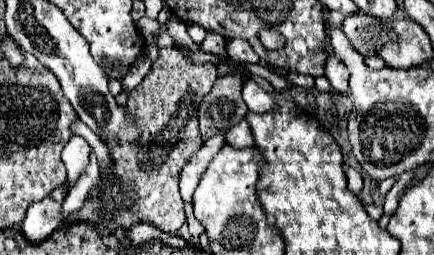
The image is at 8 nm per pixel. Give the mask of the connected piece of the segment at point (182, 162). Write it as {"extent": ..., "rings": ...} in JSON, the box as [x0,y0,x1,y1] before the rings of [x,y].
{"extent":[69,47,217,233],"rings":[[[175,47],[159,49],[159,59],[153,63],[143,83],[129,93],[127,101],[127,111],[135,115],[141,129],[139,147],[131,149],[137,165],[129,165],[129,145],[111,145],[107,141],[115,163],[111,177],[103,177],[101,185],[91,191],[85,205],[69,219],[89,221],[109,231],[117,229],[119,225],[123,229],[129,229],[131,223],[149,221],[161,231],[175,233],[185,223],[183,199],[179,195],[179,175],[203,145],[199,135],[197,107],[213,87],[215,79],[217,69],[213,63],[195,65],[187,61]]]}

